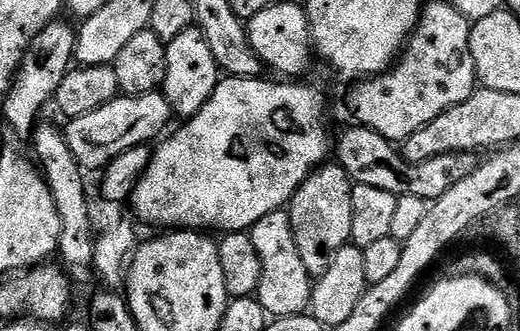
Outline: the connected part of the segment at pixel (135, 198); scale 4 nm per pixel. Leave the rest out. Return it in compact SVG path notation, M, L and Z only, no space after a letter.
M267 77L257 79L220 78L214 93L209 97L209 101L205 101L203 108L192 119L186 120L182 124L183 128L172 139L164 138L158 144L160 147L154 148L151 158L147 161L147 168L140 175L139 184L136 185L129 198L129 207L135 210L136 217L143 223L156 223L159 229L190 229L204 233L216 233L215 231L226 233L228 231L247 231L257 221L261 221L261 217L286 208L292 197L295 196L295 190L311 176L311 172L316 167L328 158L329 139L327 143L327 131L323 128L322 93L315 87L306 87L303 81L279 82L283 83L270 83Z

